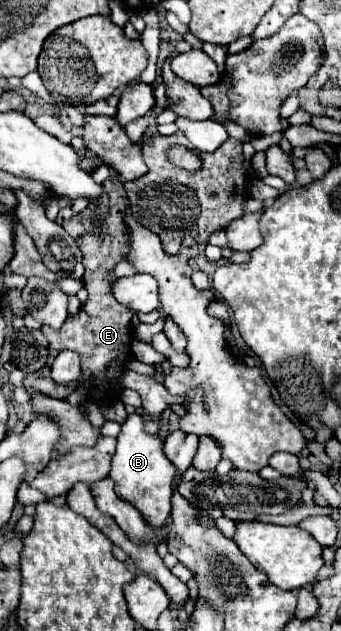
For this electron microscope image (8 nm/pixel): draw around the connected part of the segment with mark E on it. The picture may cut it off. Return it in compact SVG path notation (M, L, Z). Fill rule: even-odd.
M118 174L108 178L102 186L104 186L102 200L96 200L84 212L80 212L78 216L74 216L62 224L62 228L78 242L78 246L84 254L86 272L84 272L82 280L84 280L84 286L88 290L88 300L82 304L82 308L74 316L66 318L64 326L58 332L50 326L40 328L44 332L44 336L48 338L48 364L38 374L28 374L24 378L24 386L28 390L38 390L38 392L42 392L46 396L54 396L54 398L60 398L60 394L72 394L72 392L82 388L82 390L86 390L86 394L92 402L114 404L114 402L118 402L120 396L110 392L110 380L104 374L108 372L108 366L112 362L124 362L128 358L128 350L132 344L130 310L124 308L122 304L118 304L112 296L112 290L110 290L112 282L116 280L114 264L124 260L124 252L128 250L126 224L122 220L124 210L128 208L128 198L126 198L122 182L118 180ZM94 206L102 206L102 216L98 218L98 236L92 234L92 230L90 230L96 226L96 218L90 218L86 214L86 212L94 210ZM62 350L74 350L80 356L80 364L82 364L82 376L74 382L68 382L68 384L58 384L50 378L50 364L54 362L54 358Z

